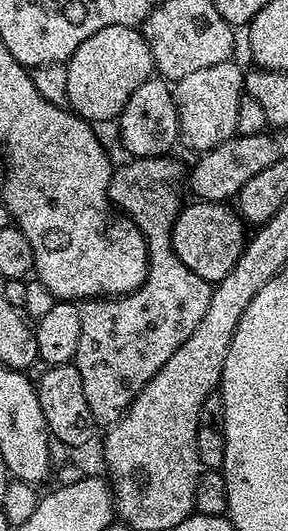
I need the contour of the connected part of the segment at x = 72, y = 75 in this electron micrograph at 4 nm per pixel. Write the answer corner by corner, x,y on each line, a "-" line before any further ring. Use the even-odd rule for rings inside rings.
131,25
103,27
103,31
95,31
91,39
83,39
70,55
65,70
68,108
90,123
120,118
127,99
131,99
131,91
155,73
151,47
147,47
140,28

